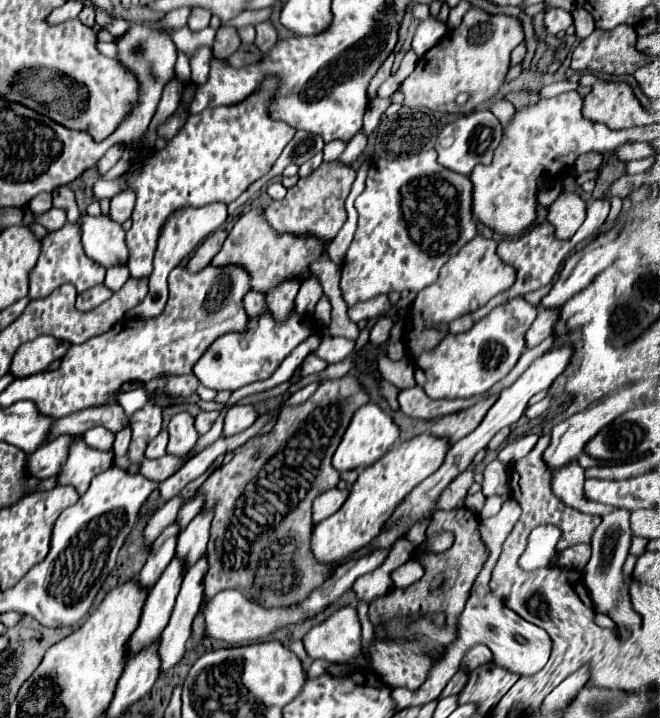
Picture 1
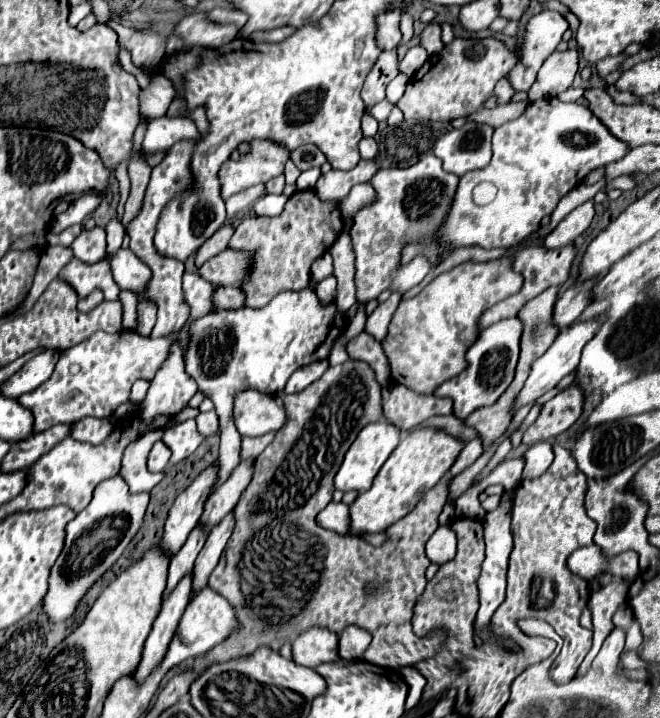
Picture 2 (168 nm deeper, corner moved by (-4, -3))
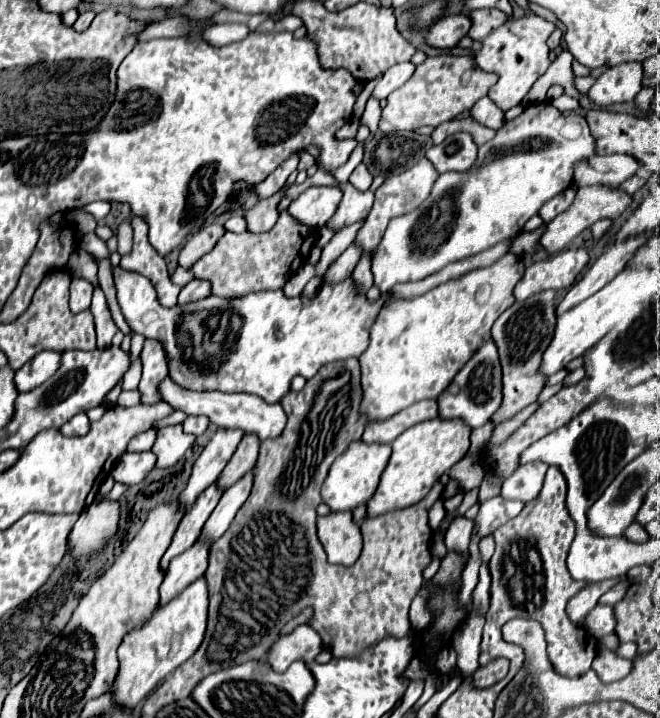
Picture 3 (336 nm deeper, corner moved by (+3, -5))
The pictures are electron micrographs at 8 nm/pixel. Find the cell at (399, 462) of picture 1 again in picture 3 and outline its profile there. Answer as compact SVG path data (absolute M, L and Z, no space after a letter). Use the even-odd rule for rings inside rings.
M427 420L411 426L393 442L391 460L381 476L379 488L375 496L367 504L367 512L371 518L381 516L389 510L417 504L427 496L431 486L445 474L451 466L455 466L469 450L471 428L463 420Z

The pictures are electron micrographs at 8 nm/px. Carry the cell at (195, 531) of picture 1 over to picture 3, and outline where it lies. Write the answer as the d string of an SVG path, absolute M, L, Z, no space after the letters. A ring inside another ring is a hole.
M245 434L243 440L239 442L233 458L229 460L229 464L225 466L225 470L219 476L219 486L221 488L229 488L233 482L237 482L247 470L251 470L251 466L255 466L257 454L259 454L259 438L255 434Z

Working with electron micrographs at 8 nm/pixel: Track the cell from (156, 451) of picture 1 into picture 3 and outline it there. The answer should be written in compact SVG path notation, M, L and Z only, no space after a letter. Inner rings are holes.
M125 452L119 462L115 462L111 476L115 482L121 482L125 486L133 486L137 482L143 482L143 478L155 468L155 454L153 452L141 452L141 454L129 454Z

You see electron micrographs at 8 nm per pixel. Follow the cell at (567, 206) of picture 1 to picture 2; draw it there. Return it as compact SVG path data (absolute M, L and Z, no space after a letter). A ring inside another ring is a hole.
M588 200L574 208L566 218L560 220L560 224L544 238L546 248L560 248L570 242L574 242L592 222L594 218L594 202Z

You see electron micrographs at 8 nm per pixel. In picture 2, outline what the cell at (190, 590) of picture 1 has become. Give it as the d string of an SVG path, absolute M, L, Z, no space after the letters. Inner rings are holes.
M230 512L218 526L214 526L214 530L210 530L204 548L200 550L200 554L198 554L196 562L194 562L190 598L194 598L198 594L198 590L202 590L208 584L208 576L216 568L216 564L218 564L218 560L222 556L224 546L226 546L230 534L232 534L232 528L234 528L234 516Z

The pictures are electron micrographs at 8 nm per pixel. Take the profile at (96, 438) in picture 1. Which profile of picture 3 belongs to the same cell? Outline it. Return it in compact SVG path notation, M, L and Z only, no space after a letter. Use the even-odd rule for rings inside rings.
M75 414L67 426L61 426L61 432L67 436L83 436L89 430L89 418L85 414Z

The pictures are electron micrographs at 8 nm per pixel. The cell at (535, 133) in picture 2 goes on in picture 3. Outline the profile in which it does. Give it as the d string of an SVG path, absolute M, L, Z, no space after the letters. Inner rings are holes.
M537 102L527 106L521 116L517 116L511 122L505 122L505 126L495 134L495 138L479 148L479 156L471 170L463 174L441 174L427 202L423 202L419 210L413 210L411 214L403 214L389 222L371 258L375 286L385 294L395 284L419 282L439 272L449 262L475 256L477 252L483 252L501 240L517 236L523 230L523 224L531 216L535 216L549 198L561 194L573 184L573 164L593 154L595 140L589 134L585 118L577 114L563 116L551 102Z

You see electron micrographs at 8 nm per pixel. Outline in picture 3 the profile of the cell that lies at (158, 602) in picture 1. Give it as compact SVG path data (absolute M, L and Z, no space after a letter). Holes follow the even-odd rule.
M213 482L211 486L207 486L203 490L203 494L199 494L199 498L193 502L193 506L185 512L185 516L183 516L183 520L181 520L181 524L179 524L175 536L173 536L173 542L171 542L171 546L167 548L167 552L165 552L163 560L161 560L163 570L167 570L169 562L177 554L185 552L199 538L199 534L203 530L203 524L207 522L209 514L217 506L221 494L223 494L223 488L219 488L217 482Z

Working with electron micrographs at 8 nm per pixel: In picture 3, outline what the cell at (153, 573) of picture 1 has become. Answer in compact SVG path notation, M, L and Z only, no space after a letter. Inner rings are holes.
M219 428L211 436L211 440L207 442L207 446L203 448L201 456L197 458L197 462L193 466L193 474L189 478L187 488L179 496L179 502L185 508L189 508L195 502L195 498L205 490L205 486L213 484L219 478L219 474L227 466L229 458L233 456L237 444L241 442L243 434L245 434L243 430L225 430L225 428Z

